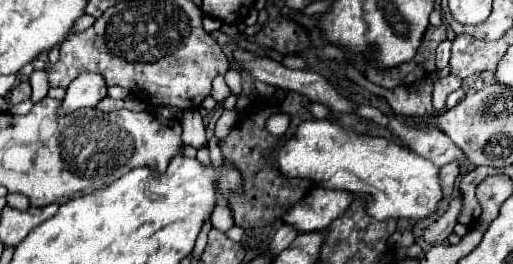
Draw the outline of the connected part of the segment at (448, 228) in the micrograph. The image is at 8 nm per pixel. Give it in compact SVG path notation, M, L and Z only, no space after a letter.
M462 194L452 198L448 208L446 208L446 212L434 224L428 226L428 230L424 232L426 242L430 242L430 244L442 244L452 234L452 230L454 230L454 226L458 222L460 210L462 210Z

